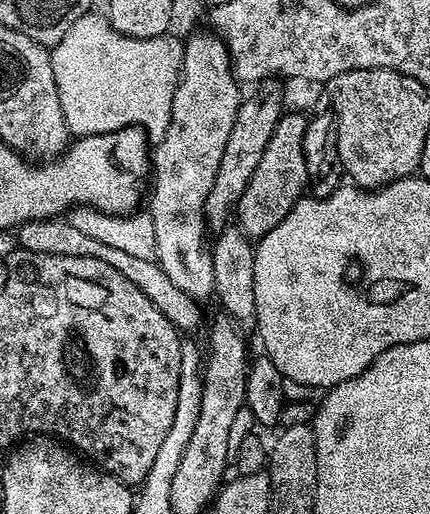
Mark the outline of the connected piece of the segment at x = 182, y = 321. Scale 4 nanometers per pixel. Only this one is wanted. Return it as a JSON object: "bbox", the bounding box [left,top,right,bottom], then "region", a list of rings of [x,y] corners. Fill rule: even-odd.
{"bbox":[16,217,203,332],"region":[[[60,217],[49,218],[47,220],[31,220],[18,226],[16,230],[17,244],[20,248],[29,250],[32,253],[53,254],[53,255],[75,255],[79,258],[95,258],[100,262],[105,262],[119,271],[121,275],[126,276],[135,283],[137,287],[147,298],[151,299],[155,307],[163,312],[163,315],[180,332],[195,330],[203,319],[203,313],[198,305],[198,300],[186,295],[179,289],[175,283],[171,282],[167,273],[163,271],[160,264],[142,258],[136,258],[135,255],[125,254],[122,250],[116,250],[115,247],[105,246],[102,242],[97,242],[94,238],[88,238],[86,234],[81,234],[76,230],[72,220]]]}

